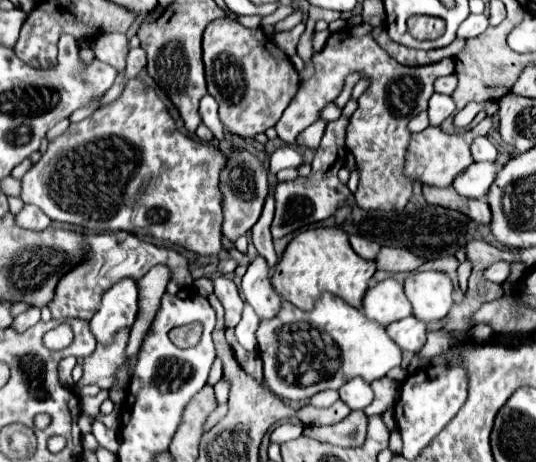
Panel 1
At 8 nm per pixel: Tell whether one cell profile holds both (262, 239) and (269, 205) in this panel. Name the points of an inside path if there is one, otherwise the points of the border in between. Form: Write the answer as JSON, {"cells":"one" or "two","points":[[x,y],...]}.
{"cells":"one","points":[[257,236]]}

